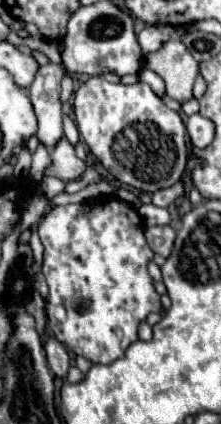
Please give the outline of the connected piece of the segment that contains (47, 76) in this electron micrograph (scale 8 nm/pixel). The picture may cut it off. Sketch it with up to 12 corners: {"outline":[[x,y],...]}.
{"outline":[[57,64],[37,70],[29,88],[39,142],[49,150],[63,136]]}

